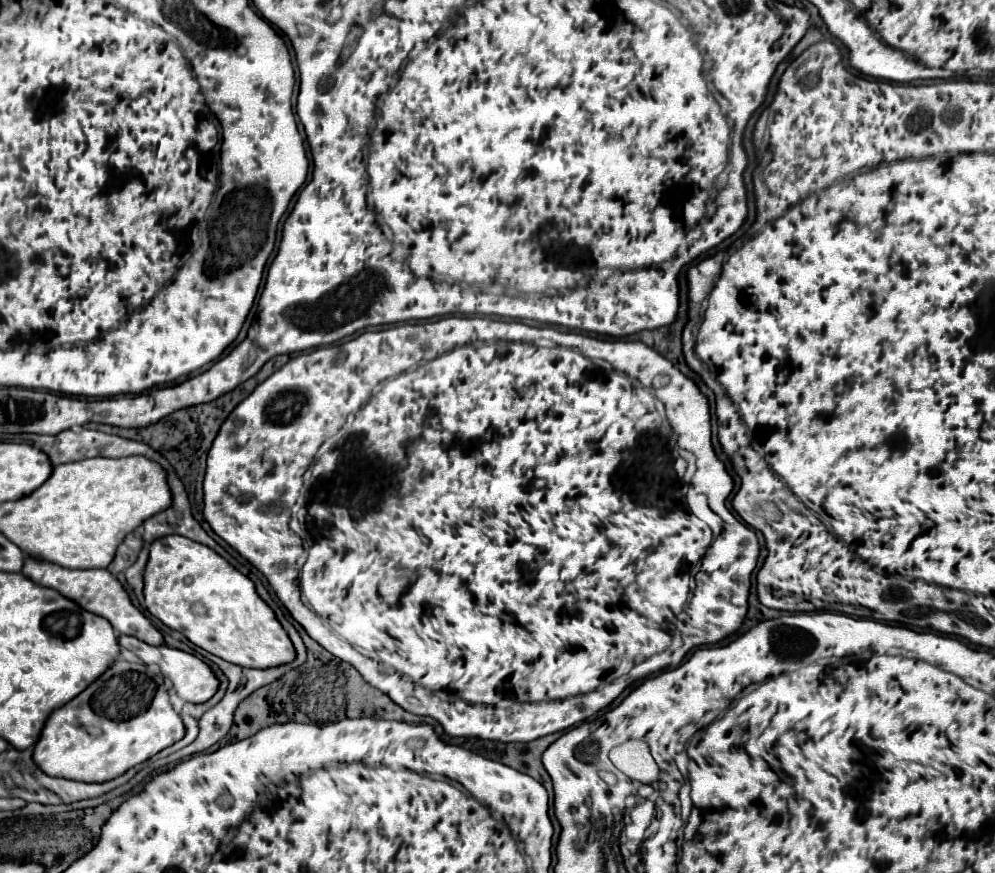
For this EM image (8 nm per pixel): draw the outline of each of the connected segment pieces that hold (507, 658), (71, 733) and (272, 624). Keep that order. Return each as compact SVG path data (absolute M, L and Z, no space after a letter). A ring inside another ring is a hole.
M455 314L455 315L451 315L451 317L450 317L450 316L445 316L445 317L442 317L442 318L440 318L440 319L438 319L438 321L428 321L428 323L404 323L404 324L403 324L403 325L402 325L402 324L400 324L400 325L398 325L398 327L392 327L392 329L384 329L384 331L366 331L366 333L362 333L362 335L358 335L358 337L356 337L356 339L350 339L350 341L346 341L346 343L340 343L340 345L330 345L330 347L322 347L322 349L318 349L318 351L312 351L312 353L306 353L306 355L300 355L300 357L294 357L294 359L290 359L290 361L288 361L288 363L286 363L286 365L284 365L284 367L282 367L282 369L278 369L278 371L276 371L276 373L274 373L274 375L270 375L270 377L268 377L268 379L266 379L266 381L264 381L264 383L260 383L260 385L258 385L258 387L256 387L256 389L254 389L254 391L252 391L252 393L250 393L250 395L248 395L248 397L246 397L246 399L244 399L244 401L242 401L242 403L240 403L240 405L238 405L238 407L236 407L236 409L234 409L234 411L232 411L232 413L230 413L230 415L228 415L228 419L226 419L226 421L224 421L224 423L222 423L222 427L220 427L220 435L216 435L216 439L214 439L214 445L212 445L212 449L210 449L210 453L208 453L208 469L206 469L206 474L205 474L205 477L204 477L204 518L205 518L205 520L206 520L206 521L208 521L208 523L210 523L210 525L212 525L212 531L214 531L214 533L216 533L216 535L218 535L218 537L220 537L220 539L224 539L224 541L226 541L226 543L228 543L228 545L230 545L230 547L234 547L234 549L236 549L236 551L238 551L238 553L240 553L240 555L242 555L242 557L246 557L246 559L248 559L248 561L250 561L250 563L252 563L252 565L254 565L254 567L256 567L256 569L258 569L258 571L260 571L260 573L262 573L262 575L264 575L264 577L266 577L266 579L268 579L268 583L269 583L269 585L270 585L270 587L272 587L272 589L274 589L274 593L276 593L276 596L277 596L277 597L278 597L278 599L279 599L279 600L280 600L280 601L281 601L281 602L282 602L282 604L283 604L283 605L284 605L284 607L285 607L285 608L286 608L286 609L287 609L287 610L288 610L288 611L290 611L290 615L291 615L291 616L292 616L292 617L293 617L293 618L294 618L294 619L295 619L295 620L296 620L296 621L297 621L297 622L298 622L298 623L299 623L299 624L300 624L300 625L302 625L302 627L303 627L303 628L304 628L304 629L305 629L305 631L306 631L306 633L308 633L308 635L310 635L310 637L312 637L312 639L314 639L314 641L316 641L316 642L317 642L317 643L318 643L318 644L319 644L319 645L321 645L321 646L322 646L322 647L323 647L323 648L325 648L325 649L326 649L326 650L327 650L327 651L329 651L329 652L330 652L330 653L332 653L332 654L333 654L333 655L334 655L334 656L336 656L336 657L340 657L340 659L342 659L342 661L346 661L346 663L350 663L350 665L352 665L352 667L356 667L356 669L358 669L358 671L360 671L360 675L362 675L362 677L364 677L364 679L366 679L366 681L368 681L368 683L370 683L370 685L372 685L372 687L376 687L376 689L380 689L380 691L382 691L382 693L386 693L386 695L388 695L388 697L390 697L390 699L392 699L392 701L394 701L394 703L398 703L398 705L400 705L400 707L402 707L402 709L406 709L406 711L410 711L410 713L414 713L414 715L426 715L426 717L432 717L432 719L436 719L436 721L440 721L440 725L442 725L442 727L444 727L444 731L446 731L446 733L448 733L448 735L452 735L452 737L478 737L478 739L488 739L488 741L502 741L502 743L528 743L528 741L534 741L534 739L538 739L538 737L544 737L544 735L550 735L550 733L556 733L556 731L564 731L564 729L568 729L568 727L572 727L572 725L576 725L576 723L582 723L582 721L586 721L586 719L590 719L590 717L592 717L592 715L596 715L596 713L598 713L598 711L600 711L600 709L604 709L604 707L608 707L608 705L610 705L610 703L612 703L612 701L614 701L614 699L616 699L616 697L618 697L618 695L620 695L620 693L622 693L622 691L624 691L624 689L626 689L626 687L628 687L628 685L630 685L630 683L632 683L632 681L622 681L622 679L620 679L620 677L624 677L624 675L628 675L628 673L630 673L630 669L632 669L632 667L634 667L634 665L640 665L640 663L644 663L644 661L646 661L646 659L650 659L650 657L652 657L652 655L656 655L656 653L662 653L662 651L666 651L666 649L668 649L668 647L670 647L670 643L672 643L672 637L674 637L674 635L672 635L672 631L674 631L674 629L676 629L676 621L678 621L678 615L680 615L680 611L684 611L684 605L686 605L686 599L688 599L688 591L690 591L690 573L692 573L692 569L694 569L694 567L698 567L698 563L700 563L700 568L699 568L699 569L698 569L698 573L696 573L696 575L695 575L695 580L696 580L696 589L694 589L694 597L692 597L692 609L688 609L688 611L686 611L686 619L684 619L684 621L682 621L682 627L684 627L684 643L682 643L682 645L680 645L680 651L690 651L690 649L694 649L694 647L700 647L700 645L714 645L714 643L718 643L718 641L722 641L722 639L726 639L726 637L728 637L728 635L732 635L732 633L734 633L734 631L738 631L738 627L740 627L740 625L742 625L742 621L744 621L744 617L746 617L746 613L748 613L748 595L750 595L750 577L752 577L752 571L754 571L754 569L756 569L756 563L758 563L758 555L760 555L760 545L758 545L758 537L756 537L756 533L754 533L754 531L752 531L752 529L748 529L748 527L746 527L746 525L744 525L744 523L740 523L740 521L738 521L738 519L736 519L736 517L734 517L734 515L732 515L732 513L730 513L730 511L728 511L728 507L726 507L726 499L728 499L728 495L730 495L730 493L732 493L732 487L734 487L734 481L732 481L732 477L730 477L730 475L728 475L728 471L726 471L726 467L724 467L724 463L722 463L722 461L720 461L720 459L718 459L718 455L716 455L716 453L714 453L714 447L712 447L712 439L710 439L710 405L708 405L708 399L706 399L706 395L704 395L704 393L702 393L702 391L700 391L700 389L698 389L698 387L696 387L696 383L694 383L694 381L692 381L692 379L688 379L688 377L686 377L686 375L682 375L682 373L680 373L680 371L678 371L678 369L676 369L676 367L674 367L674 365L672 365L672 363L670 363L670 361L668 361L668 359L666 359L666 357L662 357L662 355L660 355L660 353L658 353L658 351L654 351L654 349L652 349L652 347L648 347L648 345L644 345L644 343L640 343L640 341L604 341L604 339L598 339L598 338L596 338L596 337L592 337L592 336L589 336L589 335L588 335L588 334L580 334L580 333L574 333L574 332L570 332L570 331L567 331L567 332L562 332L562 331L560 331L560 330L559 330L559 329L558 329L558 328L555 328L555 327L546 327L546 329L540 329L540 327L533 327L533 326L532 326L532 327L530 327L530 326L528 326L528 325L527 325L527 324L524 324L524 323L520 323L520 322L516 322L516 321L515 321L515 320L514 320L514 321L511 321L511 320L510 320L510 321L509 321L509 320L508 320L508 318L507 318L507 317L500 317L500 315L491 315L491 319L490 319L490 318L478 318L478 317L470 317L470 316L466 316L466 315L460 315L460 314ZM656 375L668 375L668 383L666 383L666 385L662 385L662 387L658 387L658 389L654 389L654 391L656 391L656 397L658 397L658 399L660 399L660 401L662 401L662 403L664 403L664 407L666 407L666 417L668 417L668 421L670 421L670 425L672 425L672 429L674 429L674 433L676 433L676 435L678 435L678 445L680 445L680 447L682 447L682 449L686 449L686 451L690 451L690 453L694 453L694 455L696 455L696 459L698 459L698 469L696 469L696 473L694 473L694 477L692 477L692 487L694 487L694 489L696 489L696 491L698 491L698 495L704 495L704 497L706 497L706 503L708 503L708 505L710 505L710 509L712 509L712 511L714 511L714 513L716 513L716 515L720 515L720 517L722 517L722 521L724 521L724 525L722 525L722 533L720 533L720 535L718 535L718 537L716 537L716 539L714 539L714 541L712 541L712 533L710 533L710 527L708 527L708 525L706 525L706 523L704 523L704 521L700 521L700 519L698 519L698 517L696 517L696 515L692 515L692 509L690 509L690 506L688 506L688 503L686 503L686 491L688 491L688 485L686 485L686 483L684 483L684 469L686 469L686 461L684 461L684 459L680 459L680 455L678 455L678 453L676 453L676 441L672 441L672 439L670 439L670 433L664 433L664 425L662 425L662 419L660 419L660 415L658 415L658 413L656 413L656 409L654 409L654 399L652 399L652 393L650 393L650 391L648 391L648 389L650 389L650 387L652 387L652 379L654 379L654 377L656 377ZM428 415L436 415L436 417L438 417L438 427L436 427L436 429L434 429L434 431L436 431L436 433L434 433L434 431L432 431L432 433L430 433L430 435L426 435L426 429L424 429L424 423L426 423L426 421L428 421ZM356 463L360 463L360 475L352 475L352 487L348 487L348 499L352 499L352 507L348 507L348 505L342 505L342 503L340 503L340 497L338 497L338 495L336 495L336 483L334 483L334 477L330 477L330 479L328 479L328 481L326 481L326 511L324 511L324 513L322 513L322 511L312 511L312 507L310 507L310 503L308 503L308 513L306 513L306 521L304 521L304 523L306 523L306 527L308 527L308 549L310 549L310 551L307 551L307 550L306 550L306 549L305 549L305 547L304 547L304 545L303 545L303 540L302 540L302 539L301 539L301 538L300 538L300 537L299 537L299 536L298 536L298 535L297 535L297 534L296 534L296 533L294 533L294 531L292 531L292 529L290 529L290 527L288 527L288 521L290 521L290 515L292 515L292 513L290 513L290 511L288 511L288 509L290 509L290 507L292 507L292 505L294 505L294 503L296 503L296 499L298 499L298 495L300 495L300 489L302 489L302 477L303 477L303 476L304 476L304 477L314 477L314 478L313 478L313 479L316 479L316 480L317 480L317 482L319 482L319 481L324 481L324 480L325 480L325 479L326 479L326 478L325 478L325 477L326 477L326 476L328 476L328 475L330 475L330 474L332 474L332 473L334 473L334 472L336 472L336 477L342 477L342 475L351 475L351 474L352 474L352 473L354 473L354 471L356 471ZM300 562L302 562L302 563L303 563L303 564L304 564L304 567L302 567L302 571L301 571L301 569L300 569L300 571L298 571L298 567L296 567L296 564L298 564L298 563L300 563Z
M114 661L88 689L84 689L78 697L74 697L66 705L52 711L38 743L34 745L34 759L36 765L40 765L42 771L48 775L98 783L124 775L134 765L150 759L158 751L180 741L184 733L186 733L184 723L170 705L164 677L148 671L144 663Z
M166 535L152 541L150 557L144 567L144 601L146 609L166 627L180 631L188 641L228 663L244 667L276 667L278 663L292 661L296 655L292 641L288 639L282 625L276 621L274 611L258 597L254 583L240 571L236 571L214 549L200 545L188 537ZM192 603L204 603L208 607L208 617L196 617L190 611Z

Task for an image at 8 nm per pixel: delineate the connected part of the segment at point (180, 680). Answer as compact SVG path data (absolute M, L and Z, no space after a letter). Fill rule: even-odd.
M118 635L118 643L120 647L132 651L134 655L138 655L146 665L158 665L162 675L168 677L176 689L176 693L184 699L184 701L190 701L190 703L204 703L208 701L216 689L218 689L218 679L214 677L214 673L210 671L210 667L206 663L202 663L198 657L186 653L186 651L180 651L180 649L174 649L174 647L168 647L168 645L148 645L136 637L130 637L130 635Z

